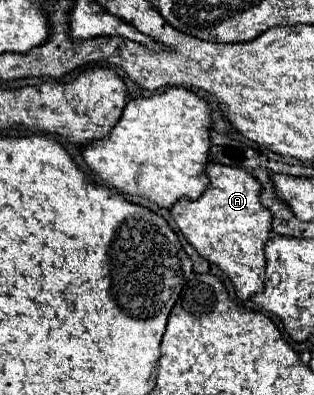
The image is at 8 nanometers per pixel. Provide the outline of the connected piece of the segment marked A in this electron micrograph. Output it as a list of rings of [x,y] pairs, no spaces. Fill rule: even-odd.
[[[221,163],[207,165],[209,187],[201,199],[179,199],[171,207],[179,231],[195,247],[195,251],[217,265],[235,287],[241,301],[263,291],[265,281],[265,253],[263,245],[271,235],[271,213],[259,203],[259,181],[239,167],[227,167]]]

